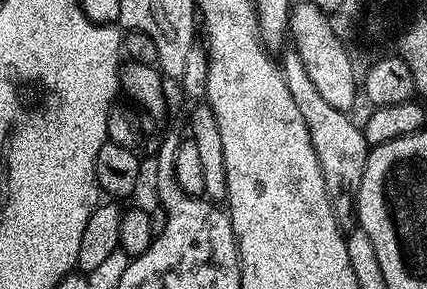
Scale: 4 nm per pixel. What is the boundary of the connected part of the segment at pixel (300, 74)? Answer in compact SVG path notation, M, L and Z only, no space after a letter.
M291 45L280 52L279 66L282 77L287 81L287 89L291 89L291 101L295 101L307 125L307 133L311 133L311 145L317 154L319 169L323 173L333 211L337 214L337 222L342 228L352 228L355 223L355 188L361 183L371 144L365 139L364 130L358 124L356 127L346 112L335 109L335 105L329 104L320 95L319 89L315 89L315 84L303 65L303 57L299 57L299 53Z

